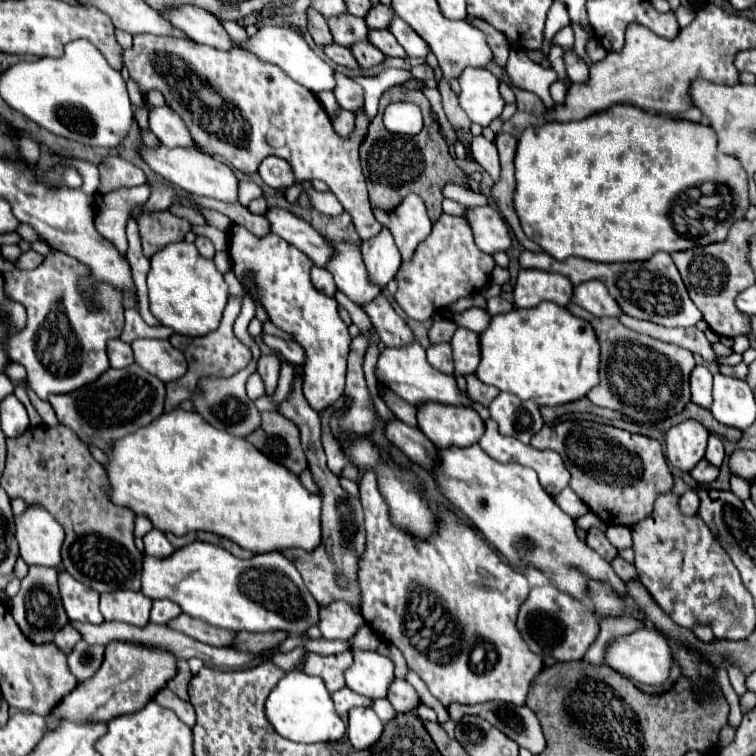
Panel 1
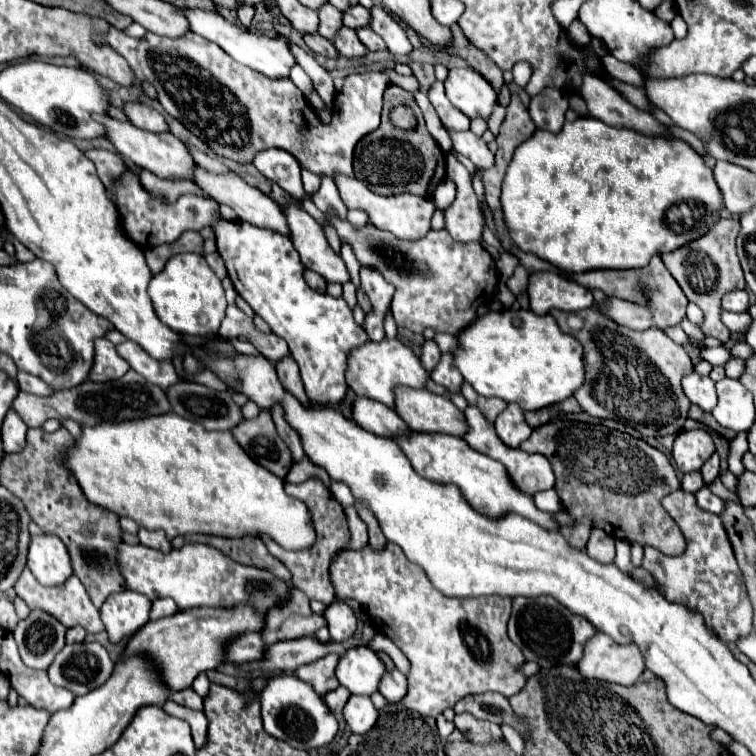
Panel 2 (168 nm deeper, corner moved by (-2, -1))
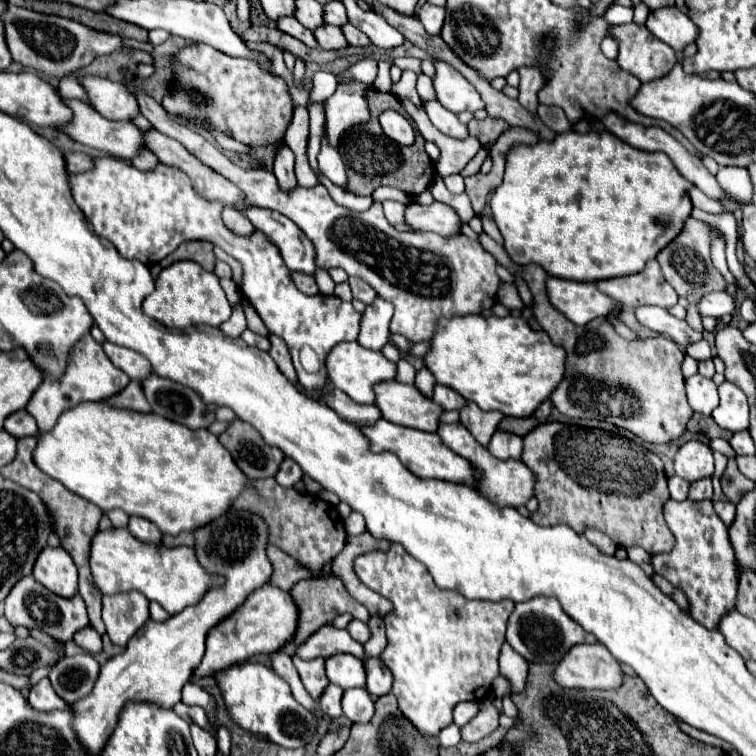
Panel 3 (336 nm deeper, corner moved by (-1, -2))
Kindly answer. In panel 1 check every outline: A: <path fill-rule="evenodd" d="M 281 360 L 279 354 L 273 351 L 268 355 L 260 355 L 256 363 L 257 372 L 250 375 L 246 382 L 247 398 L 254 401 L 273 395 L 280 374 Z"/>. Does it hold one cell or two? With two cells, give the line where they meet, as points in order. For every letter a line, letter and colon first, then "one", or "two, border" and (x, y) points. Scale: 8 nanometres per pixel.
A: two, border (257, 372), (263, 381), (267, 395)

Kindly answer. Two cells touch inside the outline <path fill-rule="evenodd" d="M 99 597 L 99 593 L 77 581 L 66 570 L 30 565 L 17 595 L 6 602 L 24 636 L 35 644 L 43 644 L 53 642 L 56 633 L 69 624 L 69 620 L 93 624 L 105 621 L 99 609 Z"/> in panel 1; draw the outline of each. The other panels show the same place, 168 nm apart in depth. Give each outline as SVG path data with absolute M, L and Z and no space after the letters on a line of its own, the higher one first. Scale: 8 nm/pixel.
M30 565L25 577L21 579L17 595L6 601L21 632L35 644L53 642L56 633L69 624L59 591L58 579L61 570L61 568L45 568L43 565Z
M63 569L58 583L61 601L69 620L93 624L105 621L99 609L99 593L89 589Z

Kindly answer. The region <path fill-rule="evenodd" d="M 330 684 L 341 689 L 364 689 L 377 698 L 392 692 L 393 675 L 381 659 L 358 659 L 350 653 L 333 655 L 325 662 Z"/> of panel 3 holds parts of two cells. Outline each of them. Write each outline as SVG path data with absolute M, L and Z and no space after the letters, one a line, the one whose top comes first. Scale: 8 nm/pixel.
M339 653L329 657L325 662L325 667L330 684L344 690L366 688L365 663L350 653Z
M363 658L367 670L366 691L377 698L392 692L393 675L381 659Z

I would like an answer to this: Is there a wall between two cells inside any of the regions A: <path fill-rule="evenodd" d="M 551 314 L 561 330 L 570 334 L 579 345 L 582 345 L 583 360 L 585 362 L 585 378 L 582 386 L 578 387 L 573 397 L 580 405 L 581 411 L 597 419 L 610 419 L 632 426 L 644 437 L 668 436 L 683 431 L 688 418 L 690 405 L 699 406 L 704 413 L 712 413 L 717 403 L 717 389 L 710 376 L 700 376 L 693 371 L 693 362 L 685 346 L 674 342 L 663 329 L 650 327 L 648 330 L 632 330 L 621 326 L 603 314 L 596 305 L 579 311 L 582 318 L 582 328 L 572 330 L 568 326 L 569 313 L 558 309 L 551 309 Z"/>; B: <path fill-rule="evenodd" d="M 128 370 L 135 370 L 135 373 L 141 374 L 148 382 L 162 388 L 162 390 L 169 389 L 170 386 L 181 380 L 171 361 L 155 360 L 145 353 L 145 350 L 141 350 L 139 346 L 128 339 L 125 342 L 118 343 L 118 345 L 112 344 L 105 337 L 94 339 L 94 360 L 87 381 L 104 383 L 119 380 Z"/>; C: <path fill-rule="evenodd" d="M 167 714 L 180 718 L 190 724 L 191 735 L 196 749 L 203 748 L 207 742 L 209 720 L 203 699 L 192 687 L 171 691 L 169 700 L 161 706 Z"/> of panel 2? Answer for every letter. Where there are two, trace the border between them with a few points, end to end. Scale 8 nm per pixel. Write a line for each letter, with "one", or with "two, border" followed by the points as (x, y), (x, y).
A: two, border (692, 370), (680, 381), (682, 391), (691, 403)
B: two, border (116, 345), (115, 351), (131, 369)
C: two, border (169, 699), (191, 709), (204, 711)

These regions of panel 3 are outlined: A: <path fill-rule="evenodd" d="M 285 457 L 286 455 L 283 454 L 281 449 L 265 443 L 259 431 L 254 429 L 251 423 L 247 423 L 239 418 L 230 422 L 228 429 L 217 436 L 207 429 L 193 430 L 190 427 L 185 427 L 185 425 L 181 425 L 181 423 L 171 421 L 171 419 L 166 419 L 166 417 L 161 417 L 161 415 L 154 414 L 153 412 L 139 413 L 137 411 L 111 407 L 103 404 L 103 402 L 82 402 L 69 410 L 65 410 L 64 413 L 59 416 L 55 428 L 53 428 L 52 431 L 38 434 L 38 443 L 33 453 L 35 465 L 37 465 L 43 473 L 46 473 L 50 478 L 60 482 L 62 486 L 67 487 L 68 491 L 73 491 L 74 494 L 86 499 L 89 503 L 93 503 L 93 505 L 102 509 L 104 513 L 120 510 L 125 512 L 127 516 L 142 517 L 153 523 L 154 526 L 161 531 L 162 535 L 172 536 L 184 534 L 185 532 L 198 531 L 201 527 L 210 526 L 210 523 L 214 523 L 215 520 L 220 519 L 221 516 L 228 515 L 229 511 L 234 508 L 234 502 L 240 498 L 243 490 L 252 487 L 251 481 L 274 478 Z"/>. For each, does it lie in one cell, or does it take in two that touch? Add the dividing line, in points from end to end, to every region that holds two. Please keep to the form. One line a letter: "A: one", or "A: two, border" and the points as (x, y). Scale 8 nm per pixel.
A: two, border (218, 436), (219, 441), (230, 453), (234, 462), (251, 480)

